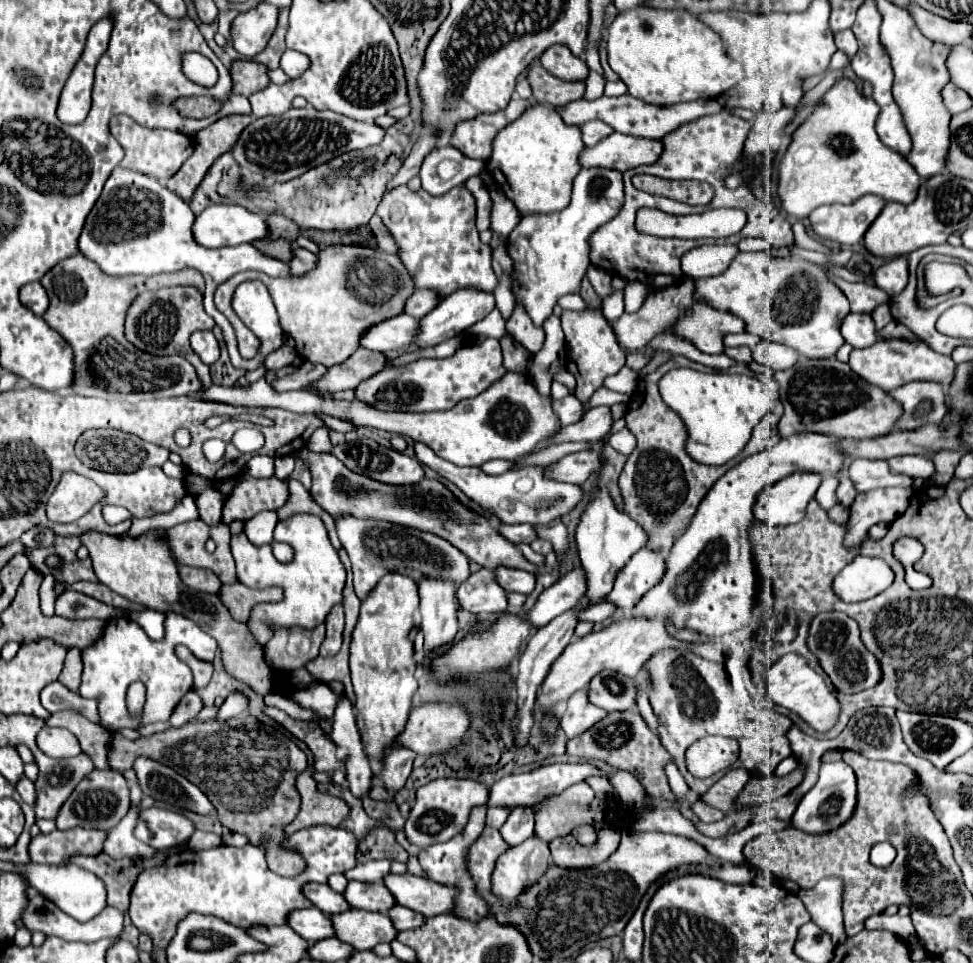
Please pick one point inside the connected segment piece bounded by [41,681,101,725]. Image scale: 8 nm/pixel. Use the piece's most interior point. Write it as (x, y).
(55, 697)

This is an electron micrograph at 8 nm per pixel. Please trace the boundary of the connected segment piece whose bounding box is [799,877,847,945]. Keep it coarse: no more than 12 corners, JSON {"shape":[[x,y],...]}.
{"shape":[[837,877],[799,891],[811,921],[833,943],[847,941]]}

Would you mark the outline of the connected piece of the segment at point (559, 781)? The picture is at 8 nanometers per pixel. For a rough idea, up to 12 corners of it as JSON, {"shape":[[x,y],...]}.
{"shape":[[555,763],[507,775],[491,787],[491,807],[539,805],[591,775],[591,763]]}

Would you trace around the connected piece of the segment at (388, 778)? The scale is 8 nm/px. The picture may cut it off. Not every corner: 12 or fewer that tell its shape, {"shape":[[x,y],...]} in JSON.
{"shape":[[393,747],[377,777],[389,791],[399,791],[411,773],[417,753]]}

